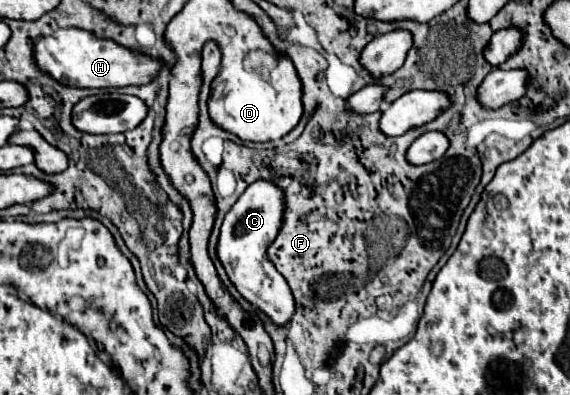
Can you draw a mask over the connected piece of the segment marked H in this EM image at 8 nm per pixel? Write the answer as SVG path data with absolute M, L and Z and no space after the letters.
M59 28L49 36L37 38L33 46L33 58L39 70L43 70L55 82L75 88L113 88L147 84L161 68L161 62L155 58L147 58L129 48L123 48L113 40L95 38L87 30L79 28Z

